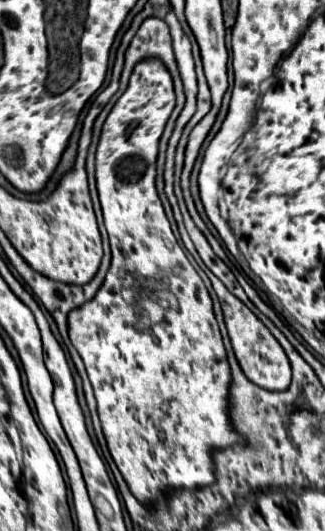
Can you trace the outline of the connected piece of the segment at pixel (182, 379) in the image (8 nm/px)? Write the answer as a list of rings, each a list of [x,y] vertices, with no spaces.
[[[155,56],[137,62],[125,94],[117,100],[103,124],[101,140],[97,146],[97,190],[113,250],[111,268],[123,268],[145,278],[169,282],[171,292],[177,296],[177,306],[169,304],[159,324],[141,326],[131,304],[127,304],[121,296],[121,276],[109,272],[95,298],[69,312],[69,338],[83,358],[91,386],[95,390],[97,412],[101,418],[107,448],[129,490],[145,508],[153,508],[157,502],[167,502],[175,490],[199,490],[203,486],[215,484],[217,476],[213,454],[235,444],[249,444],[237,432],[229,414],[229,388],[233,378],[219,324],[215,320],[213,300],[203,280],[187,260],[183,248],[177,244],[155,190],[155,160],[159,152],[159,140],[155,138],[161,138],[173,108],[175,90],[167,66]]]

